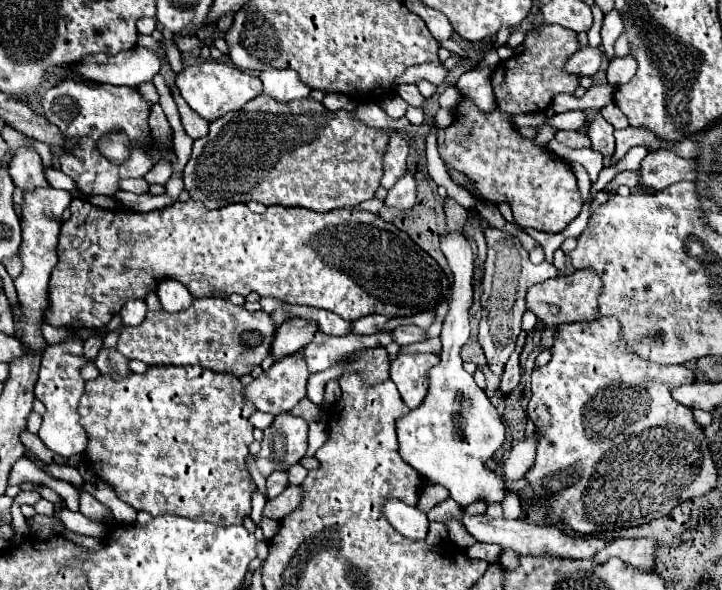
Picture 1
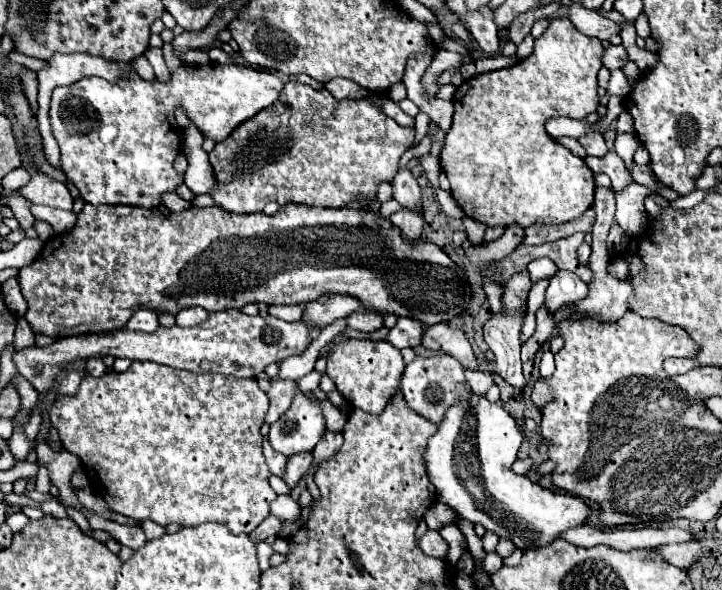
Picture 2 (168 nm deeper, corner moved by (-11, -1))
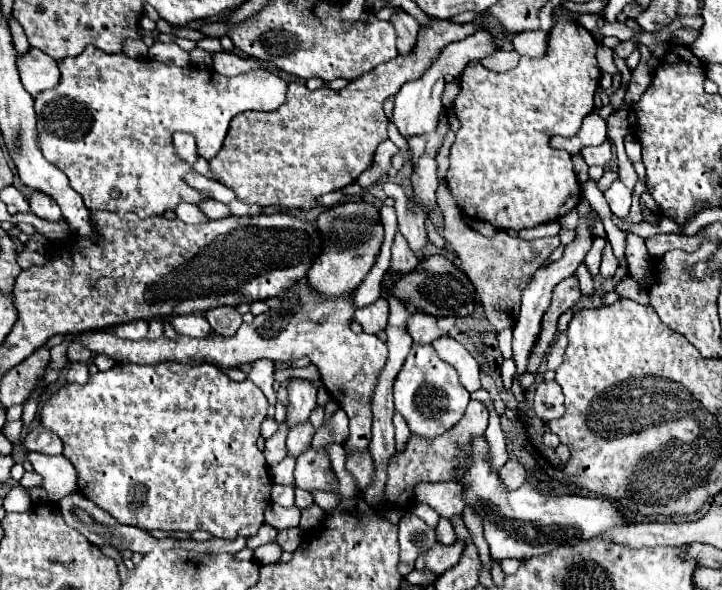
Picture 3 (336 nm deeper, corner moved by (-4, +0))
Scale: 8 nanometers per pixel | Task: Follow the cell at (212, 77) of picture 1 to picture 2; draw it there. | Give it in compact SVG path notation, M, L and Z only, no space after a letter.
M209 62L205 66L179 66L177 70L171 72L171 78L167 82L161 82L161 80L143 80L135 74L135 78L127 78L127 82L107 82L103 78L83 78L71 86L61 86L61 88L55 88L53 90L53 98L51 98L51 108L49 108L49 120L51 120L51 128L53 128L53 136L55 140L59 142L59 150L61 150L61 168L65 172L65 176L79 188L81 192L81 198L89 204L125 204L125 206L139 206L139 208L147 208L147 210L153 210L153 208L159 208L163 202L161 202L161 196L165 192L175 192L177 186L183 182L183 178L179 174L175 174L175 168L173 168L173 160L175 156L179 154L179 128L175 124L175 108L181 106L187 114L189 120L193 120L193 124L199 128L199 132L207 138L211 138L213 142L221 142L223 138L227 138L243 120L247 118L253 118L253 114L257 114L259 110L265 110L267 106L275 104L279 100L279 94L283 90L283 82L281 78L277 78L275 74L271 72L265 72L265 70L257 70L257 68L251 68L251 66L239 66L239 64L231 64L231 66L221 66L221 64L215 64L215 62Z

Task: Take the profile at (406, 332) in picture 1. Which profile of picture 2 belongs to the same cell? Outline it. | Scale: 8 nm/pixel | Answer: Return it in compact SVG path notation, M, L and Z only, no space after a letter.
M433 324L427 326L423 332L423 346L435 352L445 352L461 362L467 370L479 370L477 356L465 336L459 328L451 328L449 324Z

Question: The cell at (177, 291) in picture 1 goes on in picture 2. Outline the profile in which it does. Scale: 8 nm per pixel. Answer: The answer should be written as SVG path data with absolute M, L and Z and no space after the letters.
M195 306L195 308L185 308L177 314L177 326L183 326L183 328L191 328L191 326L199 326L199 322L205 322L207 320L207 310Z

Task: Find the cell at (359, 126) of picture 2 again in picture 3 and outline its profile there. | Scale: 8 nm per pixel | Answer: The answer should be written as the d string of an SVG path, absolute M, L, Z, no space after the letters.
M482 13L480 19L464 25L434 19L432 27L420 31L420 45L416 45L416 49L410 55L398 55L392 61L378 65L370 73L362 75L360 79L350 81L340 91L332 91L328 87L310 91L304 83L298 83L298 81L290 83L286 101L280 105L280 109L270 113L248 111L232 119L232 125L228 129L222 149L210 161L212 173L222 185L230 187L236 193L238 201L246 205L284 207L284 209L300 209L300 211L310 211L312 207L318 207L318 199L322 195L352 185L358 179L358 175L372 165L376 147L388 139L388 117L384 115L384 109L382 109L382 103L386 101L386 97L396 95L406 81L412 81L416 79L416 75L424 73L424 67L428 67L432 57L438 57L438 53L448 43L462 41L468 35L472 35L478 29L478 23L486 15L488 13Z

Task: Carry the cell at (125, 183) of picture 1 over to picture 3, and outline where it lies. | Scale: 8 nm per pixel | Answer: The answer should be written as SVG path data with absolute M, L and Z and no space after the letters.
M180 203L176 209L174 209L176 217L180 221L186 221L186 223L200 223L200 221L206 221L208 217L192 203Z

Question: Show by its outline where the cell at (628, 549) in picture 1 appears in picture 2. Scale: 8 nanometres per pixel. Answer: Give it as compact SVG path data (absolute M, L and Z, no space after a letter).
M687 542L687 544L667 544L661 548L661 554L667 562L671 562L677 568L691 568L703 558L703 546L699 542Z

